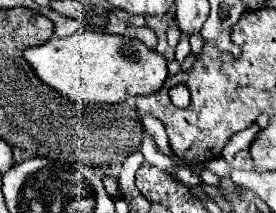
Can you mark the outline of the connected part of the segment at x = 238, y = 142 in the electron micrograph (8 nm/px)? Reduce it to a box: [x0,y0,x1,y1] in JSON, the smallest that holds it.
[222,122,258,164]

